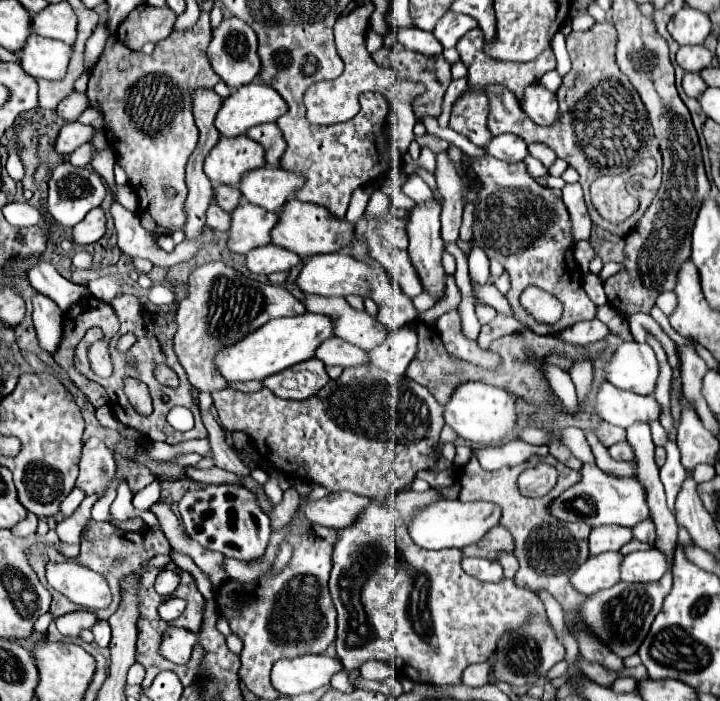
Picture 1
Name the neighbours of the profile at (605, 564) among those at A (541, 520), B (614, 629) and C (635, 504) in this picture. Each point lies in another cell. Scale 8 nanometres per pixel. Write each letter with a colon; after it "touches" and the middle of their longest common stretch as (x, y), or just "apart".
A: touches (572, 582)
B: touches (605, 589)
C: apart

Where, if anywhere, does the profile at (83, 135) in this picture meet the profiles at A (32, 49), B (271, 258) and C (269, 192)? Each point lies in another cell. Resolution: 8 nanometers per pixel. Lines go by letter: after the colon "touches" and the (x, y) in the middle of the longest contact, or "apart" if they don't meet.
A: apart
B: apart
C: apart

